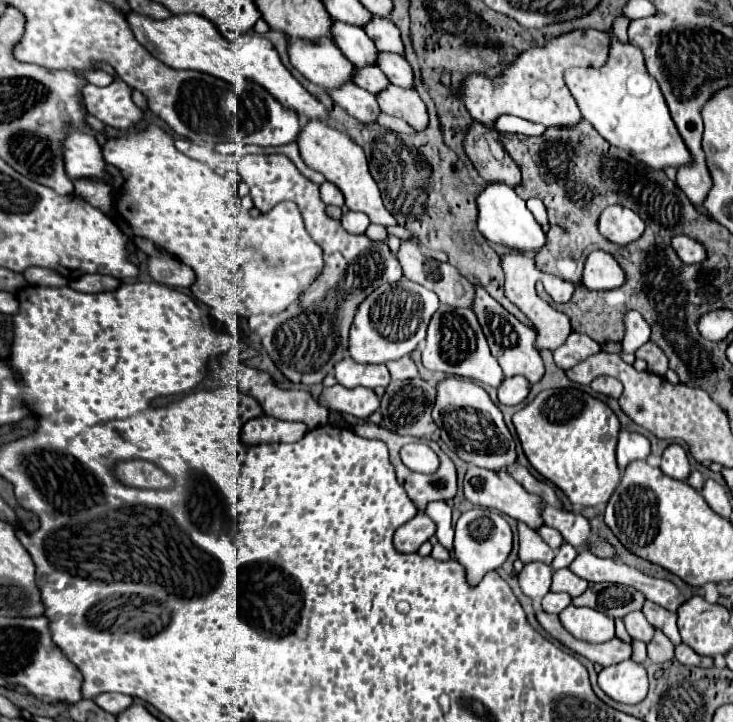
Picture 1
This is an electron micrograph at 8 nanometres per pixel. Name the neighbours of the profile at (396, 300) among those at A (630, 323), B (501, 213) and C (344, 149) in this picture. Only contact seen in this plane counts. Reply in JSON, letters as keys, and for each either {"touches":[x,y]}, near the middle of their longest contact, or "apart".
{"A":"apart","B":"apart","C":"apart"}

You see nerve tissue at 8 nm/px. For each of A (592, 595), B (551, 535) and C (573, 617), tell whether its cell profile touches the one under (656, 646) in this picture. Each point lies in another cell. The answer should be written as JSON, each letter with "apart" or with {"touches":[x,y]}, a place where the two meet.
{"A":"apart","B":"apart","C":"apart"}

